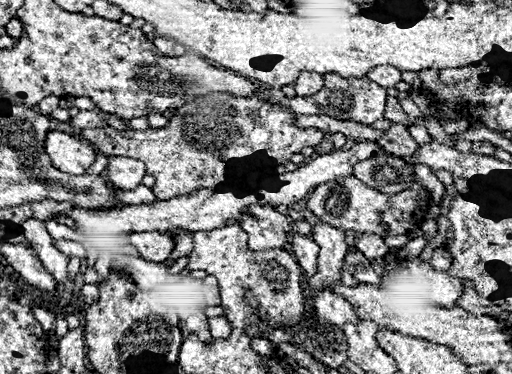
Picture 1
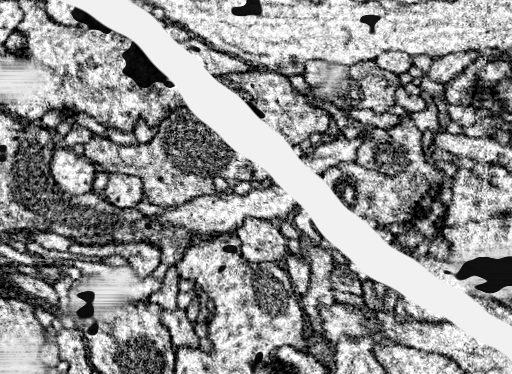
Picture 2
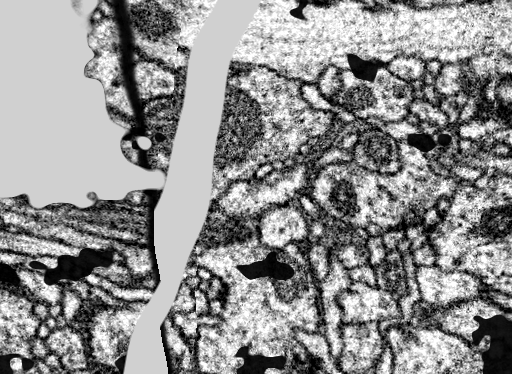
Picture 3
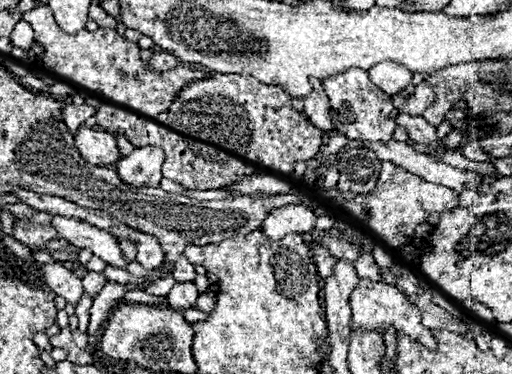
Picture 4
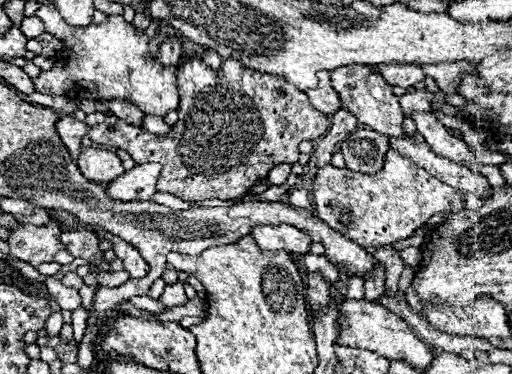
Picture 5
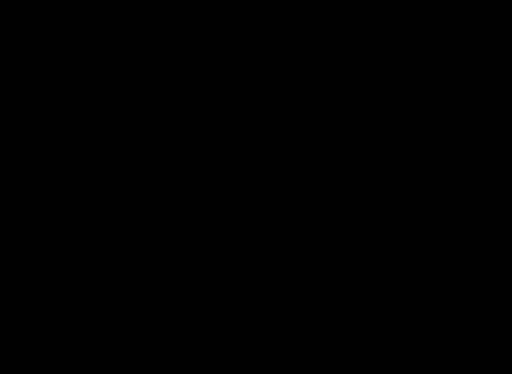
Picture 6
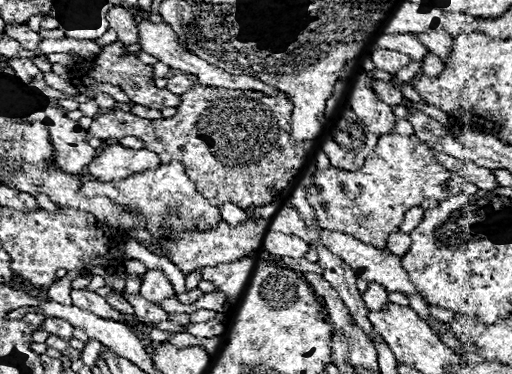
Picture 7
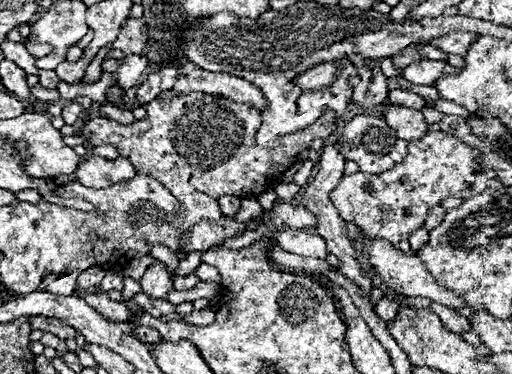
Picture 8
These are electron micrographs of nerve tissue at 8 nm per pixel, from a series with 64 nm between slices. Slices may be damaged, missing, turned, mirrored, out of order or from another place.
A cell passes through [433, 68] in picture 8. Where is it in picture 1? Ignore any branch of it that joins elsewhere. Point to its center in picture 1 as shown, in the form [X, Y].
[386, 77]

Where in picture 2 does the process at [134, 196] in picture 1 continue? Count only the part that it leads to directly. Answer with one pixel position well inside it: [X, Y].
[147, 208]

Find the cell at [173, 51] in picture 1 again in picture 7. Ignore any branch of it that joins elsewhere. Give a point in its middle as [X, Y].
[183, 82]

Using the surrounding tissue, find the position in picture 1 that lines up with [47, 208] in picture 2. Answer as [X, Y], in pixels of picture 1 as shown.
[51, 182]

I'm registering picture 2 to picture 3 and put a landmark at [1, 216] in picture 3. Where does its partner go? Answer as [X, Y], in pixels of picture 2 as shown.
[14, 231]

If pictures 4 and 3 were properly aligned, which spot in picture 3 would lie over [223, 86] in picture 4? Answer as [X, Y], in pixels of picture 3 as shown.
[234, 76]

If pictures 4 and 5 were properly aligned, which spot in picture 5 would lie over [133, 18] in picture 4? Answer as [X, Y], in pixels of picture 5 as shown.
[138, 1]

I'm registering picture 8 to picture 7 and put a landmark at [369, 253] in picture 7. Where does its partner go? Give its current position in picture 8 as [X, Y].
[385, 251]

